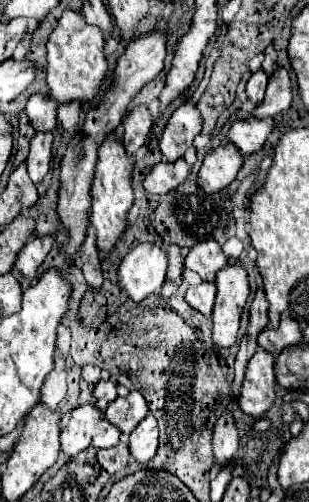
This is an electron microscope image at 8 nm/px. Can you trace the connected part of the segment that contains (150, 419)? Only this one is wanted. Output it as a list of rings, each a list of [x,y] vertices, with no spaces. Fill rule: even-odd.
[[[149,413],[129,435],[129,449],[139,463],[147,463],[149,459],[155,457],[157,447],[159,447],[159,427],[157,419]]]

